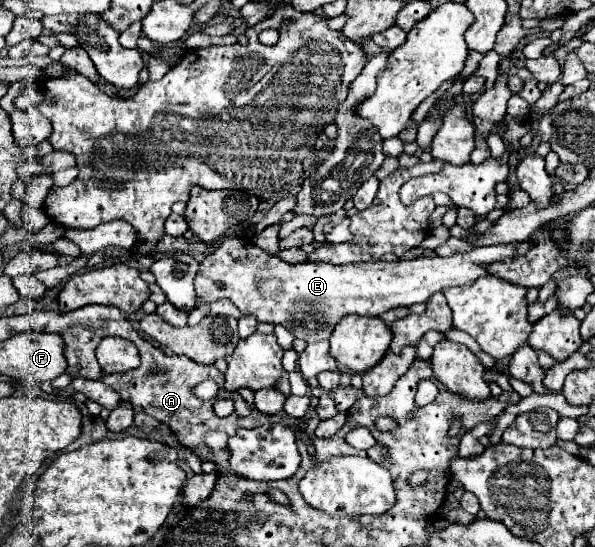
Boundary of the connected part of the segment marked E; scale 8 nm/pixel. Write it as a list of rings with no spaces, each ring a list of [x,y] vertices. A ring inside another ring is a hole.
[[[224,238],[214,254],[200,262],[196,274],[196,296],[204,302],[214,302],[220,298],[232,300],[242,314],[256,316],[258,322],[282,324],[292,332],[294,338],[306,342],[330,340],[334,326],[348,314],[358,316],[380,316],[386,310],[410,306],[416,302],[426,302],[434,292],[448,286],[466,286],[486,276],[486,266],[494,260],[516,258],[528,252],[526,242],[520,244],[496,244],[484,248],[472,248],[464,254],[454,254],[448,258],[414,258],[398,262],[362,262],[362,264],[326,264],[326,262],[300,262],[288,264],[278,256],[270,256],[266,250],[258,248],[250,240]],[[264,280],[278,280],[278,290],[274,296],[262,292]]]

